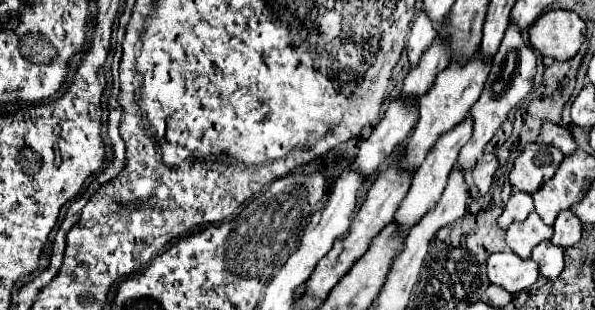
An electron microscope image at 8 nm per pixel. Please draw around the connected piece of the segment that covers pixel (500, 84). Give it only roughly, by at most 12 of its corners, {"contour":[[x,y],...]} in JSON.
{"contour":[[509,25],[457,167],[473,171],[507,113],[533,87],[535,53]]}

